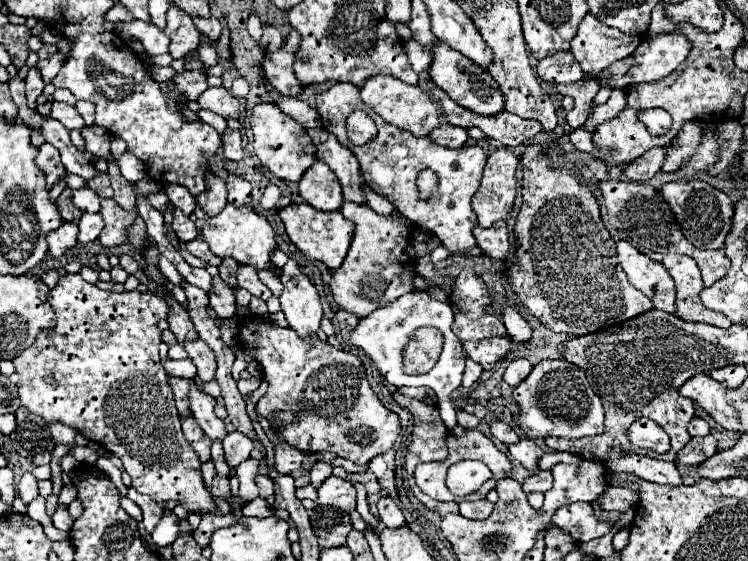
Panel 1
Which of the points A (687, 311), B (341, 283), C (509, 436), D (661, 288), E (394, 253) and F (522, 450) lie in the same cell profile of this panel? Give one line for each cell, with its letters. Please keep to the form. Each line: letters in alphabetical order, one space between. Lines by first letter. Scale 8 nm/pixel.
A
B E
C
D
F

